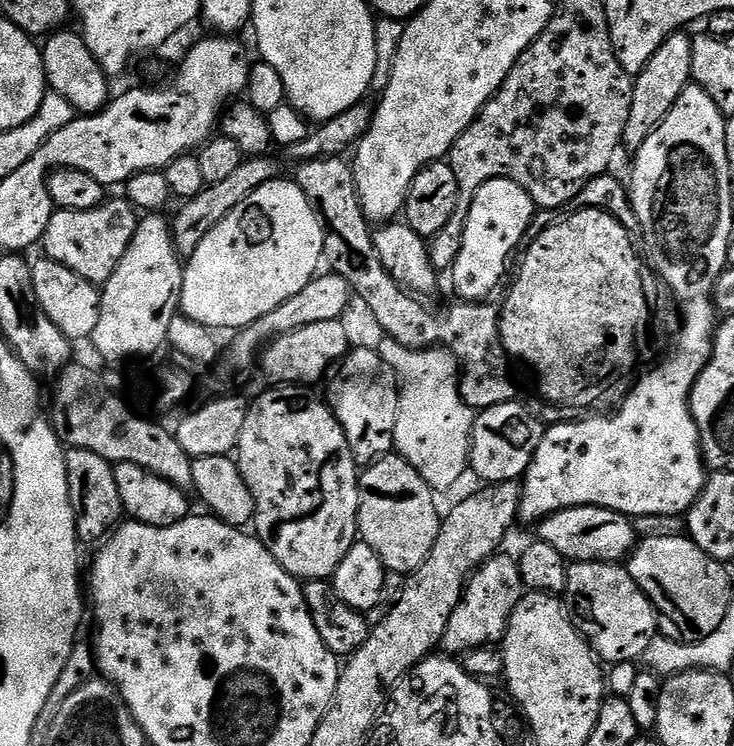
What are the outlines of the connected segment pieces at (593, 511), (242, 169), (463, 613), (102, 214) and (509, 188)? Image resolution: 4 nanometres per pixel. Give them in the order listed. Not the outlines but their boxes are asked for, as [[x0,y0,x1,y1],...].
[[538,506,638,564],[171,154,281,257],[440,555,526,658],[42,198,137,286],[452,180,534,302]]

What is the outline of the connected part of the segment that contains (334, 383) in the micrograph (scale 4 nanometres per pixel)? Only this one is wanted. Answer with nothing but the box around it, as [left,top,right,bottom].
[326,347,400,466]

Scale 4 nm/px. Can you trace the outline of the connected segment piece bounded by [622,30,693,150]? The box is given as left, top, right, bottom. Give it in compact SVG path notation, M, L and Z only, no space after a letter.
M687 31L676 32L646 62L646 66L634 77L632 85L632 97L630 98L630 118L626 118L626 130L624 131L623 147L635 150L654 134L656 127L665 120L682 90L686 90L692 78L692 36Z

